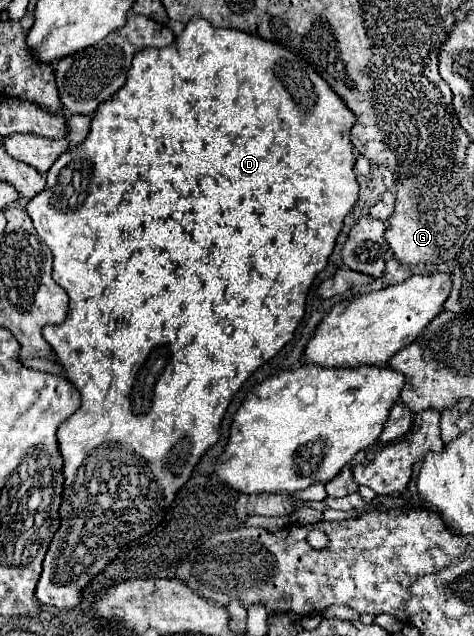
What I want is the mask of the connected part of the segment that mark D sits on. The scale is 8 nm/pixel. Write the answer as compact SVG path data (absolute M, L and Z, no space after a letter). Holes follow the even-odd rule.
M191 18L173 46L159 50L145 48L135 54L125 86L95 110L87 140L57 158L49 170L45 190L27 202L27 212L37 234L53 252L53 280L65 288L69 296L69 314L65 322L57 326L47 324L43 328L43 338L63 366L65 378L71 380L81 394L79 410L57 430L65 486L59 508L61 526L49 544L35 590L35 598L41 604L75 608L83 600L83 588L115 562L127 542L139 540L159 526L165 510L173 504L177 490L191 478L193 468L203 454L217 444L221 436L221 420L233 396L263 362L271 360L289 340L293 340L305 314L307 292L315 276L327 266L335 240L343 228L343 218L351 212L357 200L359 186L353 172L355 154L349 140L353 124L355 116L347 110L343 100L339 100L331 86L291 50L241 30L213 28L203 18ZM283 126L289 130L287 134L283 132Z

